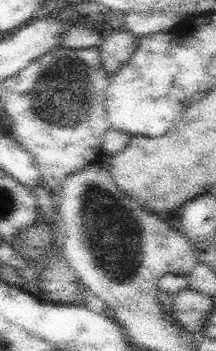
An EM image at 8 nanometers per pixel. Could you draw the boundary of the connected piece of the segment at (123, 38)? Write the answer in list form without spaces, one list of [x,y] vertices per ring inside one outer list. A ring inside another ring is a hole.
[[[123,29],[106,31],[105,42],[99,48],[101,64],[111,76],[119,72],[139,49],[139,39],[137,35]]]

